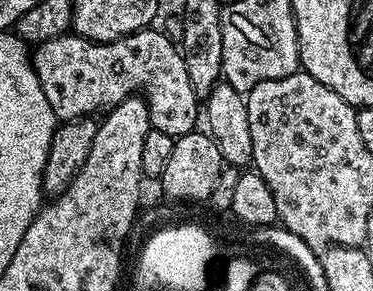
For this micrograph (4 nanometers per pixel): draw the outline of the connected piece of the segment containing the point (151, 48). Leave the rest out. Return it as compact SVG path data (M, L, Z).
M154 27L143 28L104 44L68 34L34 45L31 67L53 106L56 121L81 120L116 108L128 96L141 94L147 102L151 126L176 138L196 131L201 120L201 100L193 94L183 53L174 39Z

